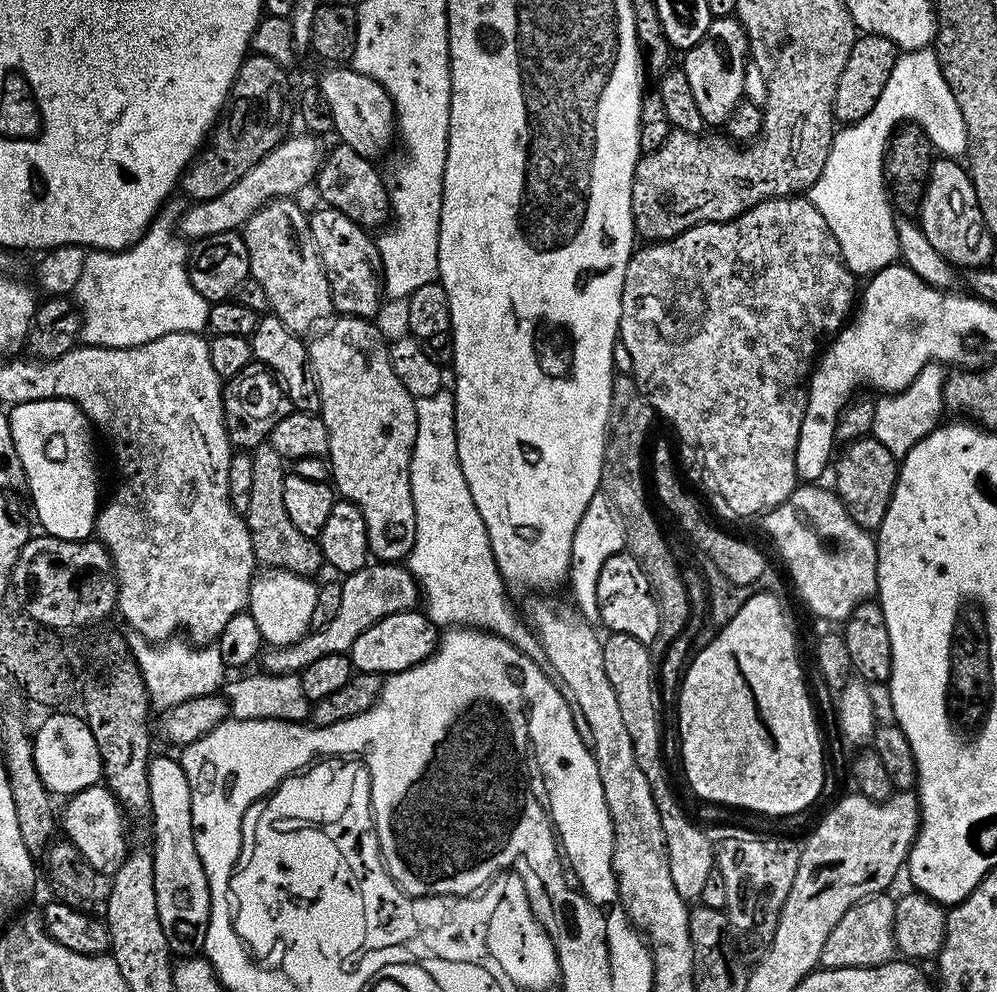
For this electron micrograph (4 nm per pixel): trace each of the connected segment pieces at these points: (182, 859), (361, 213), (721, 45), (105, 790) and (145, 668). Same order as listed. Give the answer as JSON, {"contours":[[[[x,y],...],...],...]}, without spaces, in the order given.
{"contours":[[[[153,755],[148,761],[148,781],[148,811],[152,820],[150,851],[154,862],[154,898],[158,902],[158,918],[173,953],[180,958],[191,958],[204,950],[206,926],[210,922],[210,886],[206,882],[206,870],[202,870],[202,858],[198,858],[198,850],[194,846],[190,782],[175,755]]],[[[337,143],[335,147],[336,149],[333,152],[331,149],[320,163],[314,188],[320,191],[320,196],[324,199],[321,201],[327,207],[346,214],[346,218],[350,218],[365,230],[373,230],[372,228],[376,227],[379,229],[390,216],[390,193],[385,177],[379,176],[376,173],[377,165],[358,154],[358,150],[350,150],[350,146],[341,143]]],[[[735,15],[718,16],[712,19],[706,34],[693,48],[683,53],[684,64],[682,71],[686,74],[686,82],[690,82],[690,94],[694,94],[694,103],[698,105],[698,114],[702,114],[705,125],[724,126],[731,112],[735,110],[741,100],[745,99],[743,92],[743,78],[746,74],[746,66],[750,63],[748,51],[748,36],[744,27],[740,25]]],[[[98,783],[82,789],[81,792],[69,795],[66,802],[68,802],[68,805],[64,808],[65,834],[63,834],[66,840],[77,848],[78,853],[80,853],[82,858],[89,863],[89,866],[97,874],[103,874],[103,872],[105,874],[111,874],[116,872],[120,863],[128,857],[130,843],[128,844],[128,828],[124,825],[126,813],[120,807],[120,803],[117,802],[114,793],[103,783]]],[[[130,630],[126,634],[125,647],[139,666],[149,703],[155,711],[165,712],[190,698],[215,695],[225,685],[228,668],[216,644],[198,647],[182,638],[152,643],[137,632]]]]}

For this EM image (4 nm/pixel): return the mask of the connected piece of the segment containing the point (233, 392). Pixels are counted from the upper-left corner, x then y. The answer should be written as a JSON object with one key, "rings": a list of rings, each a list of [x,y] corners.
{"rings":[[[253,362],[234,378],[223,385],[224,390],[224,428],[228,432],[228,441],[236,450],[256,450],[260,443],[271,437],[274,426],[282,422],[293,412],[290,398],[278,386],[267,368]]]}

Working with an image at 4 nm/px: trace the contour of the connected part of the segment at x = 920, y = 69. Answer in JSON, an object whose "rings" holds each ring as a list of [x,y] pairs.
{"rings":[[[926,47],[918,51],[899,53],[887,80],[898,80],[901,83],[903,107],[933,106],[932,124],[925,123],[923,129],[937,153],[949,158],[960,158],[967,153],[969,142],[966,122],[962,118],[962,110],[958,110],[957,99],[941,72],[935,49]]]}

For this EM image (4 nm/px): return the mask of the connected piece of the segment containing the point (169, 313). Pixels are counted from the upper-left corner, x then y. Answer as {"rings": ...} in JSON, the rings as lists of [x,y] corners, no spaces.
{"rings":[[[149,227],[136,243],[120,252],[92,250],[78,268],[74,280],[74,300],[82,317],[84,336],[93,348],[136,348],[175,332],[203,333],[208,327],[209,301],[194,290],[188,277],[189,245],[168,228]]]}

